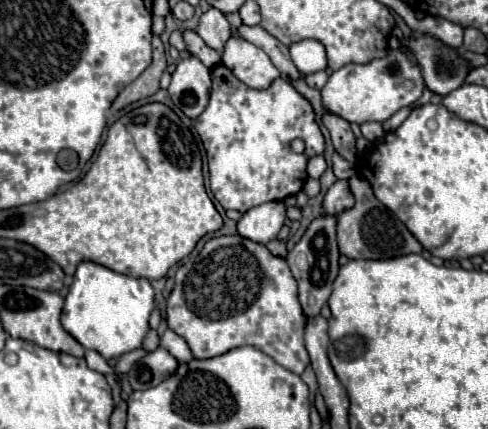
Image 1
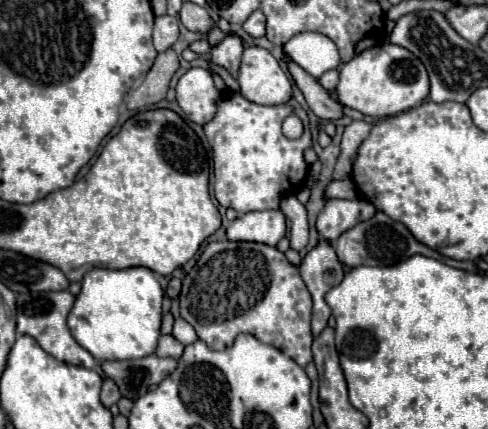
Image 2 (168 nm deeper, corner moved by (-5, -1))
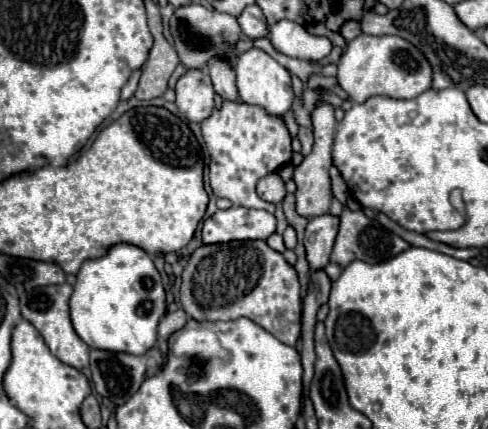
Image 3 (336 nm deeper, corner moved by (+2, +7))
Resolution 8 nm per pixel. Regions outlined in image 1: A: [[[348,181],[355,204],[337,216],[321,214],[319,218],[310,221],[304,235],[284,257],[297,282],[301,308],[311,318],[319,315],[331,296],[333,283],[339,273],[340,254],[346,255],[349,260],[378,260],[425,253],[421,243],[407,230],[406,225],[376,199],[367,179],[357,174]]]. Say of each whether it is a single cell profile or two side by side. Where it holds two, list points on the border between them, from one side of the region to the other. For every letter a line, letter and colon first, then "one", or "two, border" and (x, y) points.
A: two, border (336, 216), (335, 237), (340, 253)

